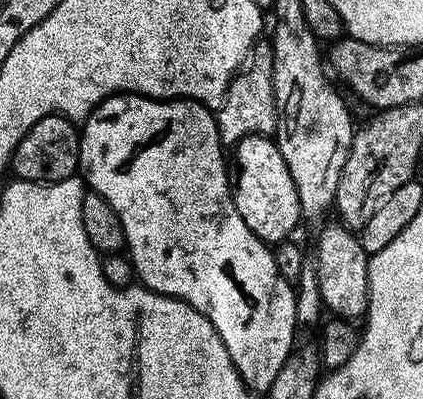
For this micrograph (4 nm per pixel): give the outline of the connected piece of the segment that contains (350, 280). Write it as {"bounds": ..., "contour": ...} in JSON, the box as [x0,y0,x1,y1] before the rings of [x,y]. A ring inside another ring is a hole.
{"bounds":[312,224,370,320],"contour":[[[341,224],[330,225],[323,225],[317,231],[318,243],[314,246],[314,254],[312,250],[313,261],[318,263],[322,305],[333,317],[358,320],[358,317],[361,319],[368,310],[370,259],[364,252],[361,237],[355,231]]]}

